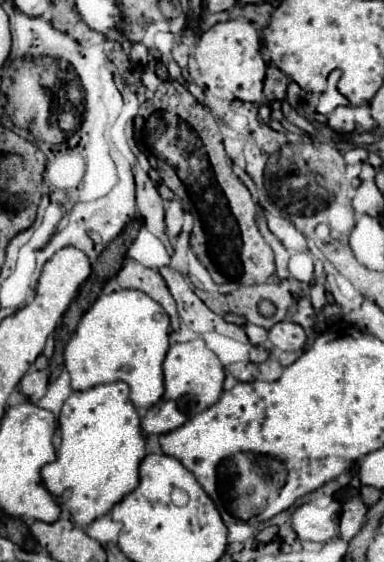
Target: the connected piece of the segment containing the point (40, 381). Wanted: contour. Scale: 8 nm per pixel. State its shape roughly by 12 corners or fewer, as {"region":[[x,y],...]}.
{"region":[[29,371],[19,387],[37,403],[47,393],[49,371]]}

